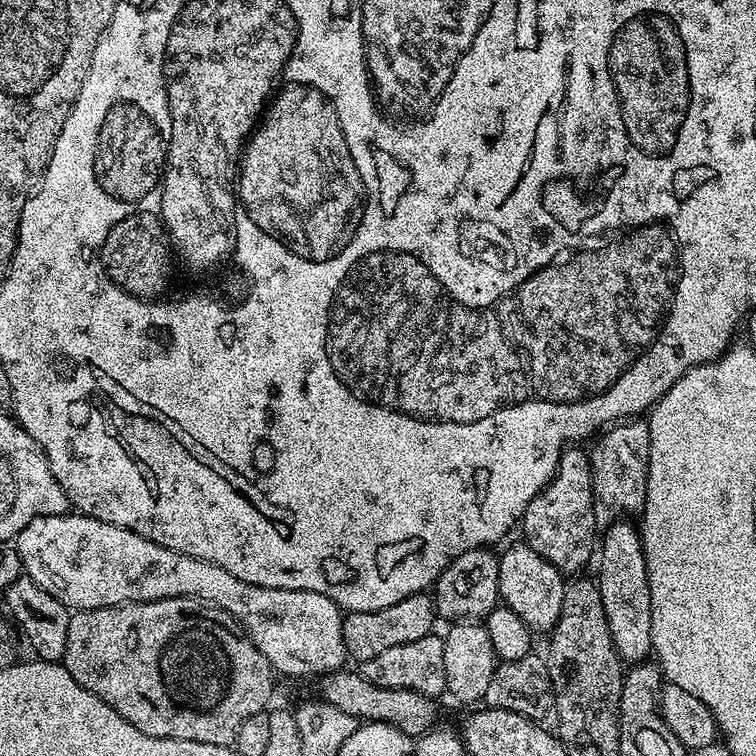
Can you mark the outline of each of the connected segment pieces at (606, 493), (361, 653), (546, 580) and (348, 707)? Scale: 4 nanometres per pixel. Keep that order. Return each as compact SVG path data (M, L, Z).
M629 418L619 421L603 429L595 437L592 446L592 497L597 525L615 524L617 520L643 513L650 466L650 430L647 419Z
M428 594L402 598L402 602L394 602L394 606L386 606L386 610L373 612L349 612L344 616L342 634L347 655L363 662L383 654L394 646L402 646L402 642L415 642L418 638L429 635L433 631L432 623L437 623L436 606L433 597Z
M523 542L509 546L505 552L499 553L500 565L498 566L499 599L503 607L514 610L522 622L532 629L533 633L551 633L562 614L562 598L564 597L565 577L538 550L534 550Z
M341 670L326 672L319 677L319 699L330 702L330 706L338 706L346 714L356 717L360 722L379 722L389 724L402 730L410 738L419 738L426 732L431 732L436 720L437 701L430 696L423 696L414 690L390 690L382 686L374 686L374 682L366 682L359 671Z

